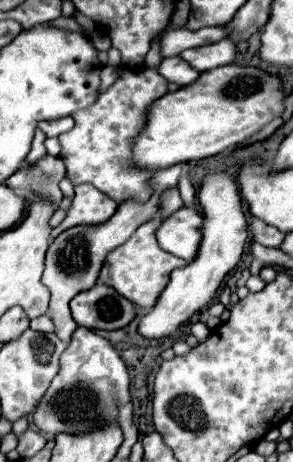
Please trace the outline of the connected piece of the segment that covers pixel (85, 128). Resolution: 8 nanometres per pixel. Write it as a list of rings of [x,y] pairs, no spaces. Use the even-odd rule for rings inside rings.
[[[141,68],[141,70],[124,70],[124,74],[104,90],[96,104],[84,110],[74,112],[76,126],[70,132],[58,136],[60,140],[60,160],[66,164],[68,180],[76,186],[82,182],[94,184],[98,190],[114,198],[116,202],[132,200],[148,200],[150,198],[150,170],[132,168],[130,148],[134,136],[144,128],[146,108],[150,102],[158,100],[168,92],[166,80],[158,74],[156,68]]]

